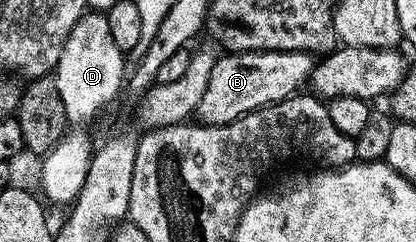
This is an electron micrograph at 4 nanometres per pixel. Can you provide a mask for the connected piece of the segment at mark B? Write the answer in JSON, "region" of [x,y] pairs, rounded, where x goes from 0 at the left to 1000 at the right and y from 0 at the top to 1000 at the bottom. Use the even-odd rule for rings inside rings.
{"region":[[[731,211],[546,215],[526,231],[519,277],[510,277],[510,326],[500,326],[500,360],[481,405],[474,496],[488,517],[558,508],[589,467],[704,401],[724,372],[716,368],[724,351],[743,339],[757,264],[757,223]]]}

